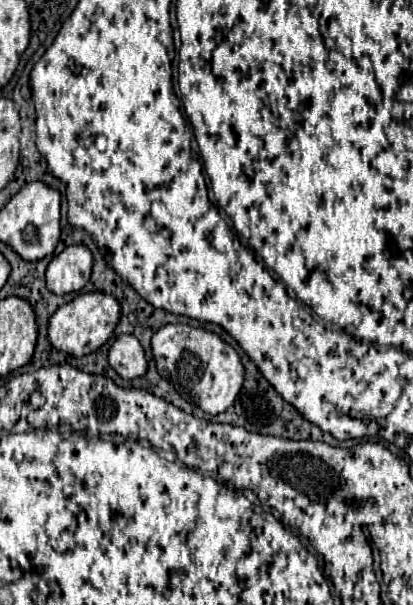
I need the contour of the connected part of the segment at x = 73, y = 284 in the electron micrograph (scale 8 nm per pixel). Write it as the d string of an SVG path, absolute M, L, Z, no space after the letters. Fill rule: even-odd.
M67 246L47 266L47 290L57 296L79 292L91 278L91 264L91 252L85 246Z

